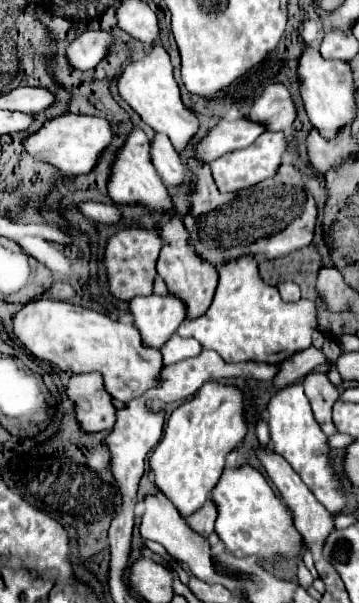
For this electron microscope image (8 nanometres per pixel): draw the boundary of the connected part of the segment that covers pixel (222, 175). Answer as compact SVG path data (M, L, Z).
M267 131L253 145L249 145L245 149L239 149L239 151L225 153L223 157L219 157L219 159L209 163L217 189L221 193L235 193L235 191L253 187L253 185L273 177L277 173L279 165L281 165L281 157L283 157L285 151L287 151L285 135L281 131Z

